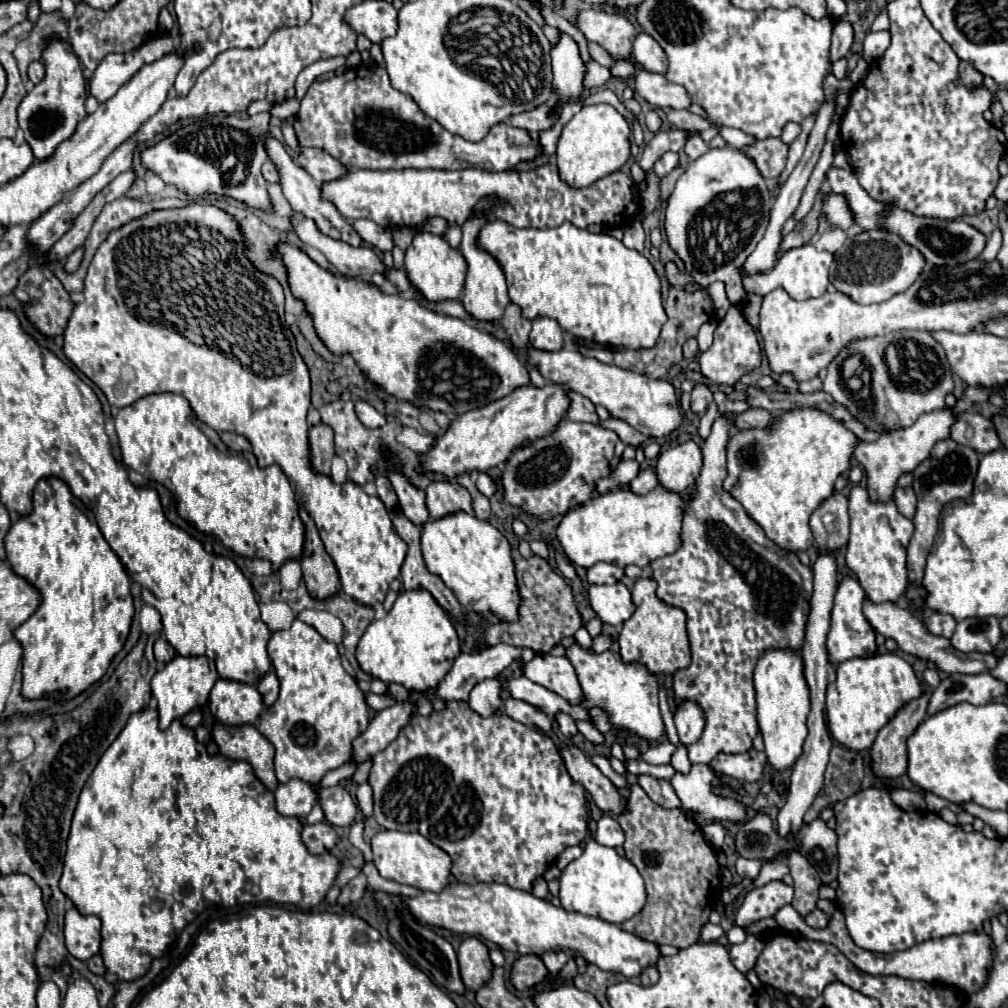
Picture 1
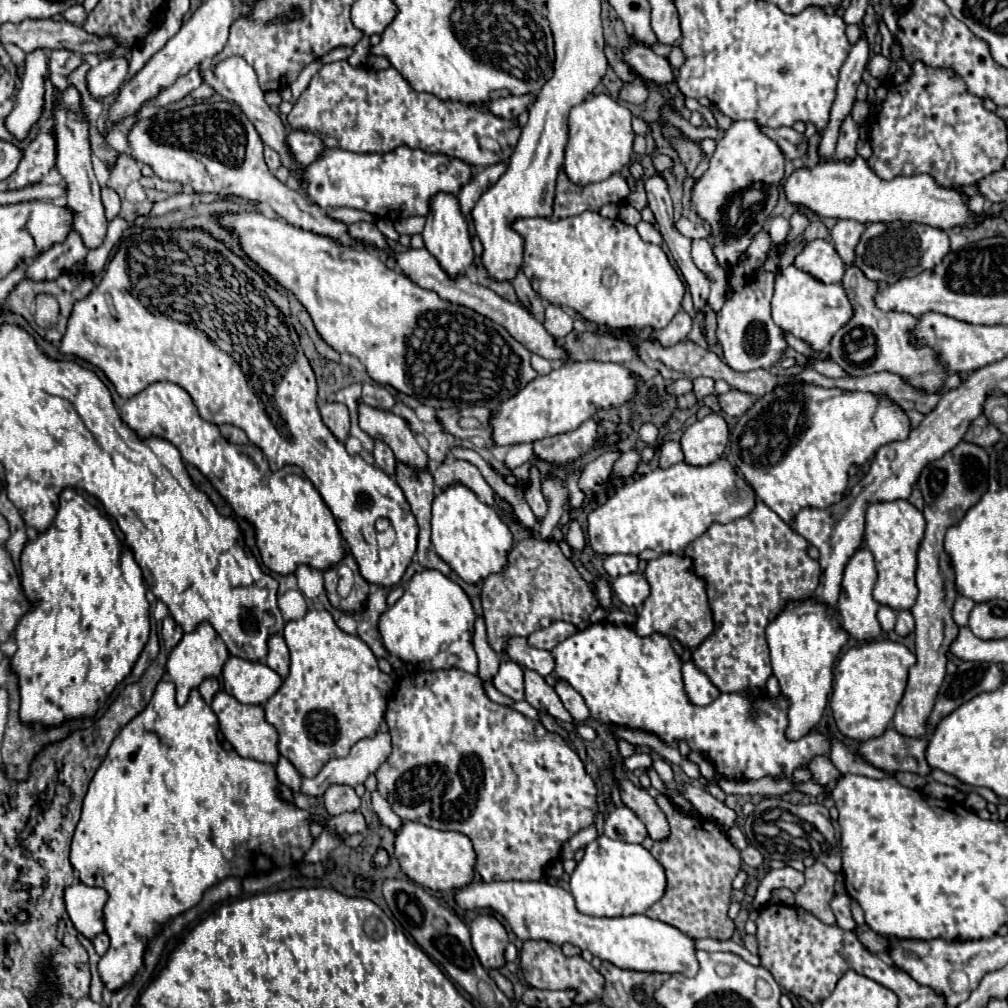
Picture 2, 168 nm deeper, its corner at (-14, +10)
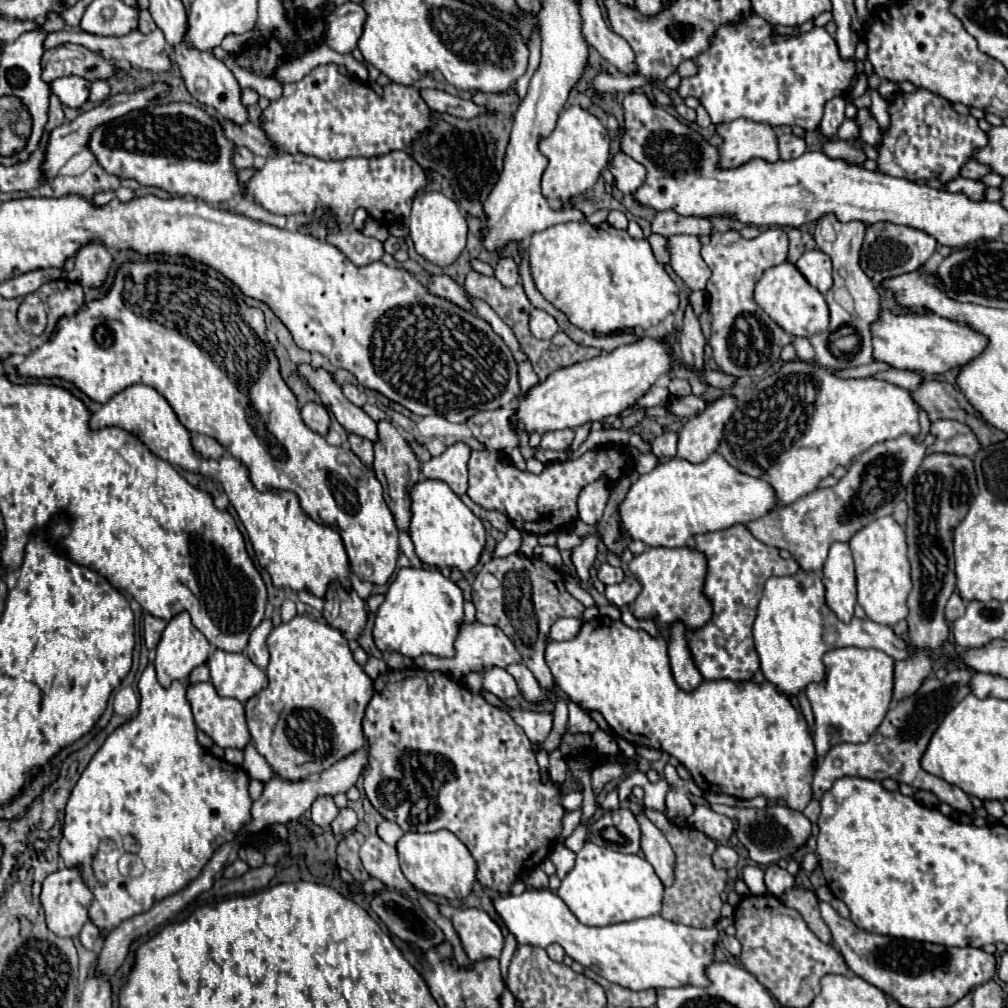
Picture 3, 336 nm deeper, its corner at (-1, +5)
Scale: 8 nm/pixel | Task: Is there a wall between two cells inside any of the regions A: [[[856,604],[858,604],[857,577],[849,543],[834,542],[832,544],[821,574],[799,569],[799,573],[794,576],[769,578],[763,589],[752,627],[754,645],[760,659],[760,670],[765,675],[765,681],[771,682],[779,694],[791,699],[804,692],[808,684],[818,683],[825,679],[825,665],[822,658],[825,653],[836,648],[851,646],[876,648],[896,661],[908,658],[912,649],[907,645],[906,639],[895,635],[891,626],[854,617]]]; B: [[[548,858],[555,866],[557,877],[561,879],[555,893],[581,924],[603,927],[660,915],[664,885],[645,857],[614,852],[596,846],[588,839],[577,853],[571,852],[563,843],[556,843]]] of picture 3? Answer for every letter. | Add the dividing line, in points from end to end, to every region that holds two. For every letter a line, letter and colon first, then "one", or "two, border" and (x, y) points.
A: two, border (821, 574), (826, 605), (842, 621), (848, 622), (854, 617)
B: two, border (576, 853), (572, 867), (562, 879)

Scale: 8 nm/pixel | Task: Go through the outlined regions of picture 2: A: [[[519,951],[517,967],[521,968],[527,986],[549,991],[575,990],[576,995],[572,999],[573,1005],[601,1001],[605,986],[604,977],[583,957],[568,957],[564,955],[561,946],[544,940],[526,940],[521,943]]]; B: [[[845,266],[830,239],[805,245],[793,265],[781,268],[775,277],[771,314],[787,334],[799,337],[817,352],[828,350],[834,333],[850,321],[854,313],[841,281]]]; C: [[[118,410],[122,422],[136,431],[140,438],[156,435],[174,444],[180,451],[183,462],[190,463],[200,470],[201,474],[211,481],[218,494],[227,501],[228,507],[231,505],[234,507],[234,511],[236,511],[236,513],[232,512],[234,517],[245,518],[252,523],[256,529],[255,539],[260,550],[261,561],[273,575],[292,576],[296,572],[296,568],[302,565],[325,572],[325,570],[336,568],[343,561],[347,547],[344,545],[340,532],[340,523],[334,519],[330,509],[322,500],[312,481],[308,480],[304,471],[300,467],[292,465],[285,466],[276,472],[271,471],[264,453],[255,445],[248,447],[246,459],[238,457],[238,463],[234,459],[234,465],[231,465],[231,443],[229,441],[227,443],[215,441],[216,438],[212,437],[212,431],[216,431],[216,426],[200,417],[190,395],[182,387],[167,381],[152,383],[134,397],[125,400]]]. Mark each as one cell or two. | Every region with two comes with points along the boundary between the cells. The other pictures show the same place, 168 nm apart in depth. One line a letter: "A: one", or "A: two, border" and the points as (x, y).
A: one
B: two, border (793, 264), (824, 282), (837, 282), (840, 284)
C: one

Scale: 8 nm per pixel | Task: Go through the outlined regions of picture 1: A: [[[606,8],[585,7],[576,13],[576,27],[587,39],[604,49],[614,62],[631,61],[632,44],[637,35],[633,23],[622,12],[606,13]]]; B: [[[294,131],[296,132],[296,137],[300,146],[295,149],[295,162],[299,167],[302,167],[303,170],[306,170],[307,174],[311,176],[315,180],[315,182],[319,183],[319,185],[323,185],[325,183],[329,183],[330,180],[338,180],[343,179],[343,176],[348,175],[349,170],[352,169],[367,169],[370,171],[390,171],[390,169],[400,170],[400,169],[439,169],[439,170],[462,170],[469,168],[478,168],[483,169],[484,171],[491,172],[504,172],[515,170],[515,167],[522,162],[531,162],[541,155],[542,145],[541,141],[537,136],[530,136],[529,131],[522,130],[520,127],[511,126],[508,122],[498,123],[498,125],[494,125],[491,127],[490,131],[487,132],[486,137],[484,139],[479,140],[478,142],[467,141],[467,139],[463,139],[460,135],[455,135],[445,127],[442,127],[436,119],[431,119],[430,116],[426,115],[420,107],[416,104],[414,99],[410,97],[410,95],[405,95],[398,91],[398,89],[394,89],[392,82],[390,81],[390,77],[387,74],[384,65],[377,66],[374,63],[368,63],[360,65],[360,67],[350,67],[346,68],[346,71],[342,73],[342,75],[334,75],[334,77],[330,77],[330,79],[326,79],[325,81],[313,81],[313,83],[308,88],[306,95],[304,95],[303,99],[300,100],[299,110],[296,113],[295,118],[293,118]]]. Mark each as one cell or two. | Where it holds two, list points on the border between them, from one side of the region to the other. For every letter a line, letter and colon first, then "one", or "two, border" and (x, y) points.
A: one
B: two, border (300, 146), (322, 148), (349, 169)

